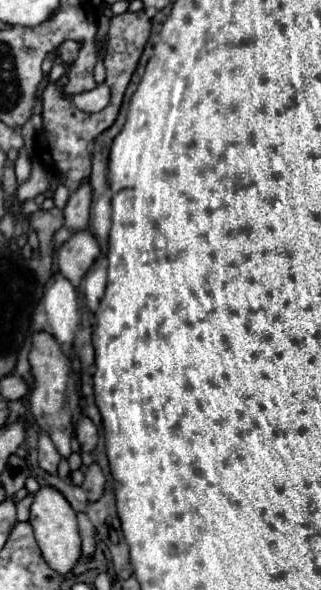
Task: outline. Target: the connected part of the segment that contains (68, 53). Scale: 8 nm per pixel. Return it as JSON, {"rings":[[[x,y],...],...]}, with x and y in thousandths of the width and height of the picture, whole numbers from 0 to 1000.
{"rings":[[[227,68],[196,71],[196,75],[184,78],[178,92],[196,98],[196,105],[202,105],[202,108],[221,108],[221,105],[234,102],[234,95],[240,95],[240,71],[227,71]]]}

